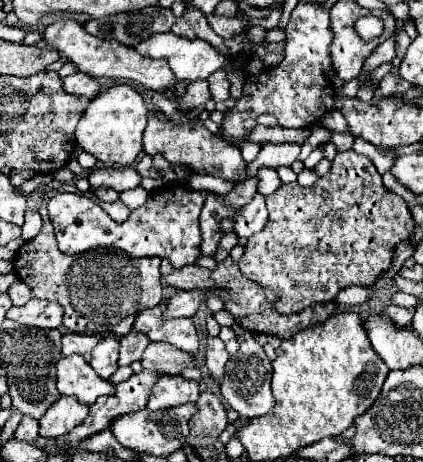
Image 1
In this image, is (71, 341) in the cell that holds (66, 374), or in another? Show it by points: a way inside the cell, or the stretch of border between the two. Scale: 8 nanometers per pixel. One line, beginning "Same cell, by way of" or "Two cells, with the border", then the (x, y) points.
Two cells, with the border (62, 356), (71, 356), (74, 354), (79, 354), (82, 355), (82, 358), (85, 358), (89, 362)

